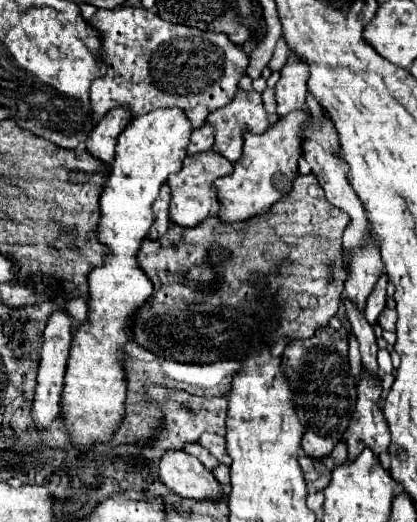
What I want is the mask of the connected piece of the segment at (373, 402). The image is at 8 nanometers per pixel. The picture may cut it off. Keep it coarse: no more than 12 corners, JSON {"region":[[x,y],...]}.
{"region":[[362,371],[354,419],[342,435],[348,461],[380,457],[390,431],[380,383]]}

